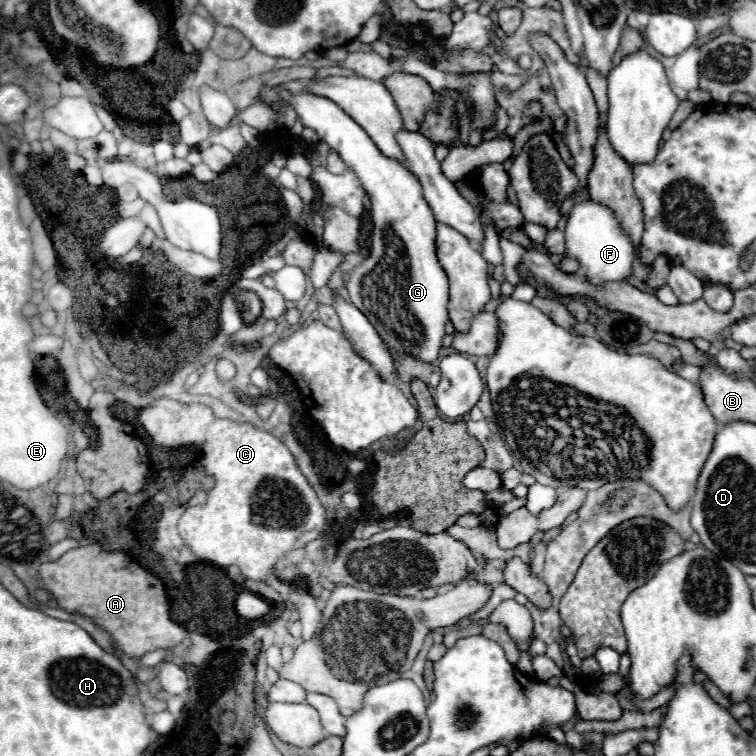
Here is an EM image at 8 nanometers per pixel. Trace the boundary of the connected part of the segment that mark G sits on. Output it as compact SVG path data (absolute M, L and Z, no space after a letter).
M296 92L286 94L286 104L356 172L372 202L372 250L346 280L352 304L370 320L390 350L420 362L438 360L448 322L448 276L436 256L436 220L422 198L420 182L400 162L380 154L370 136L332 100Z

